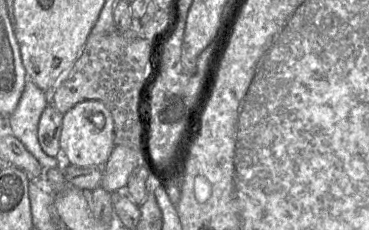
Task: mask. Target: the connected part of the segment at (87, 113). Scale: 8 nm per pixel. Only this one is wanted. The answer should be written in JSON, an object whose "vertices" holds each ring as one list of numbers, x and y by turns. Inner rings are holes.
{"vertices":[[85,100,77,103,63,115,60,147,72,165,80,167,103,167,114,148,114,119,110,110,99,100],[102,113,105,118,103,127,93,122,93,115]]}

